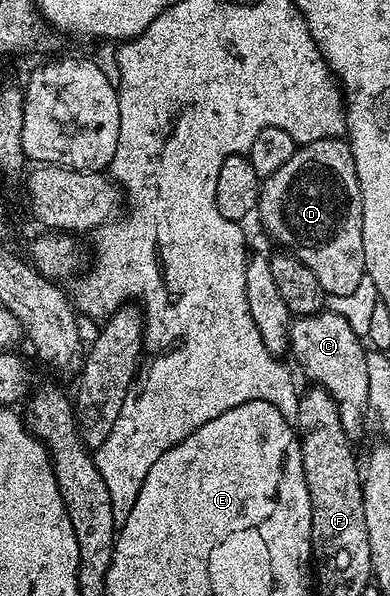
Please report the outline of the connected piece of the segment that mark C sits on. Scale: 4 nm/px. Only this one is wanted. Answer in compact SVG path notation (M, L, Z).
M321 311L295 316L290 322L289 356L294 356L295 363L302 368L303 375L310 383L328 391L338 408L340 424L352 439L358 439L362 433L362 424L368 421L367 352L363 338L340 315Z

